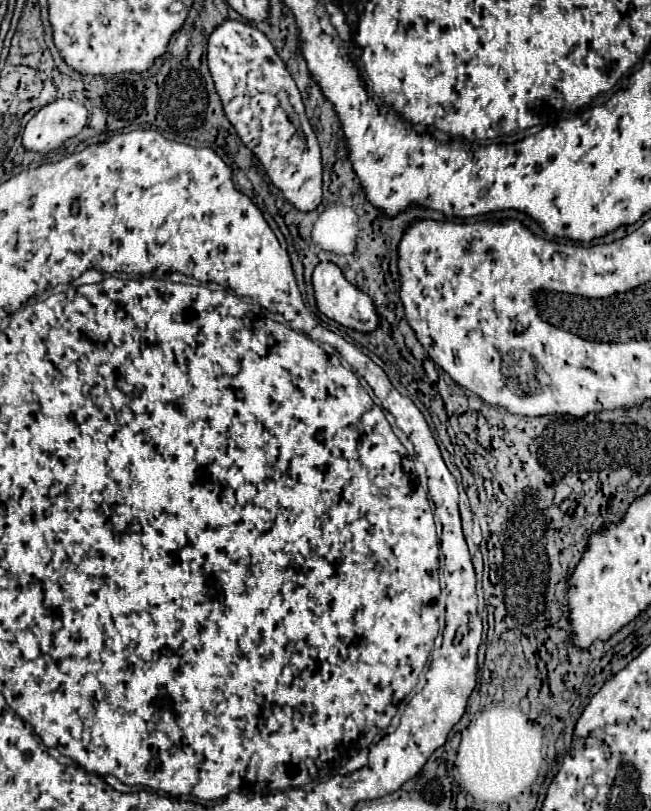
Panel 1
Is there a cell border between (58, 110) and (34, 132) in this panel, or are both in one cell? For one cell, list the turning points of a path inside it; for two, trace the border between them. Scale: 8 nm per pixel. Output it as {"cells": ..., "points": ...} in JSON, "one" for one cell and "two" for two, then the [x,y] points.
{"cells":"one","points":[[45,122]]}

